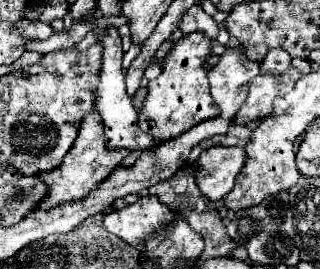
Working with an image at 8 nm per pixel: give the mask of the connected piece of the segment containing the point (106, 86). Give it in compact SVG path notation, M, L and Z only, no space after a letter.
M94 27L94 31L100 31L96 43L102 45L102 65L98 69L98 89L94 89L94 107L98 109L102 123L104 123L104 133L106 133L106 149L126 149L130 153L148 153L158 147L158 143L146 135L138 127L138 111L132 107L132 99L126 93L126 83L124 83L124 69L122 69L122 41L116 31L116 27Z

